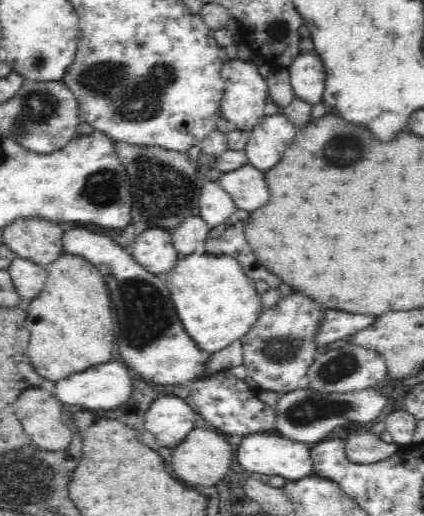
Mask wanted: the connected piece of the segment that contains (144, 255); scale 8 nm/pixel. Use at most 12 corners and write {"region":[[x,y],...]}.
{"region":[[146,230],[128,249],[146,271],[166,277],[179,255],[168,230]]}

